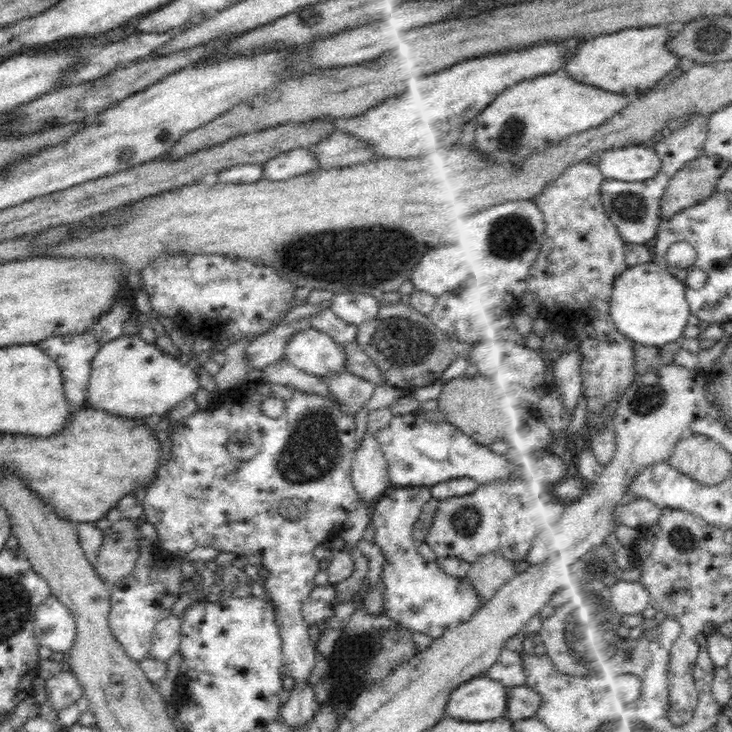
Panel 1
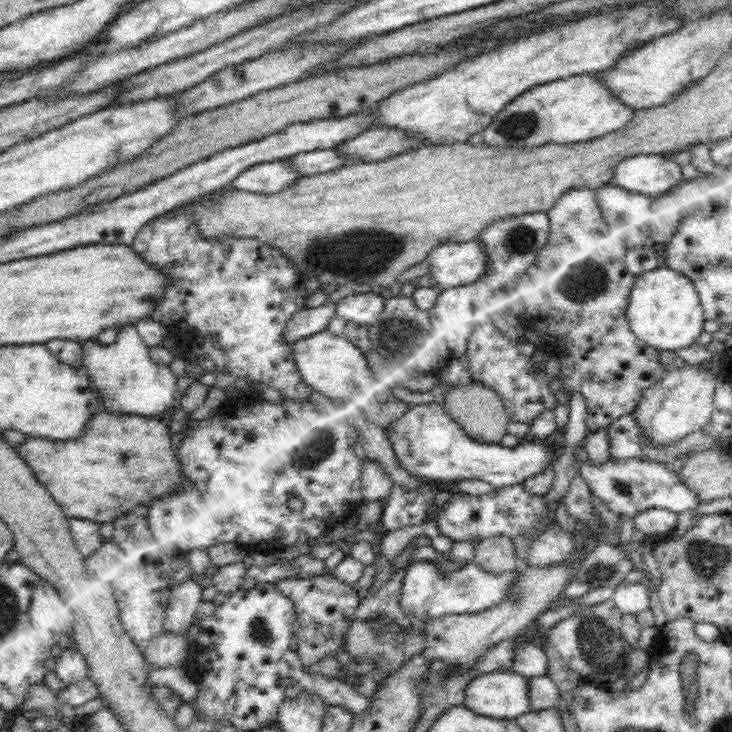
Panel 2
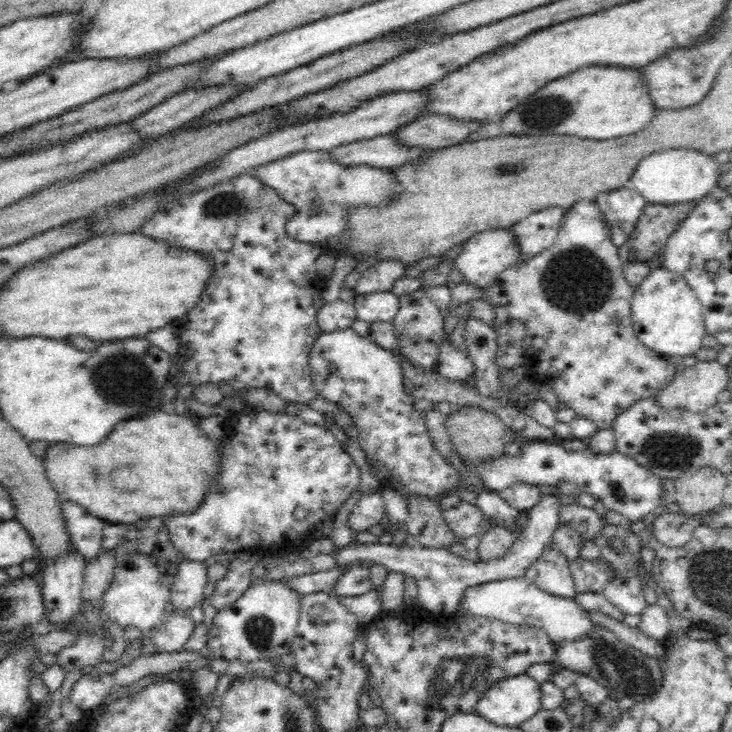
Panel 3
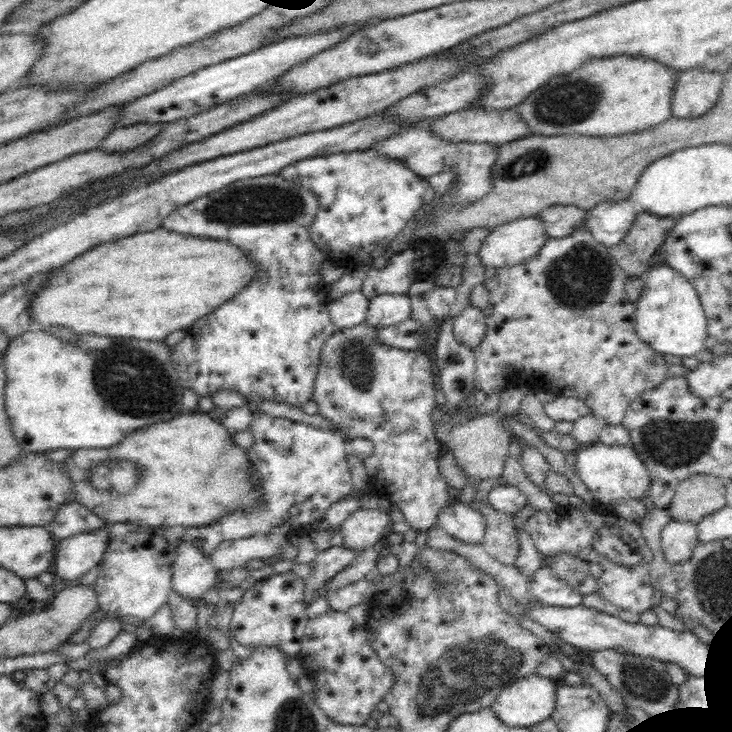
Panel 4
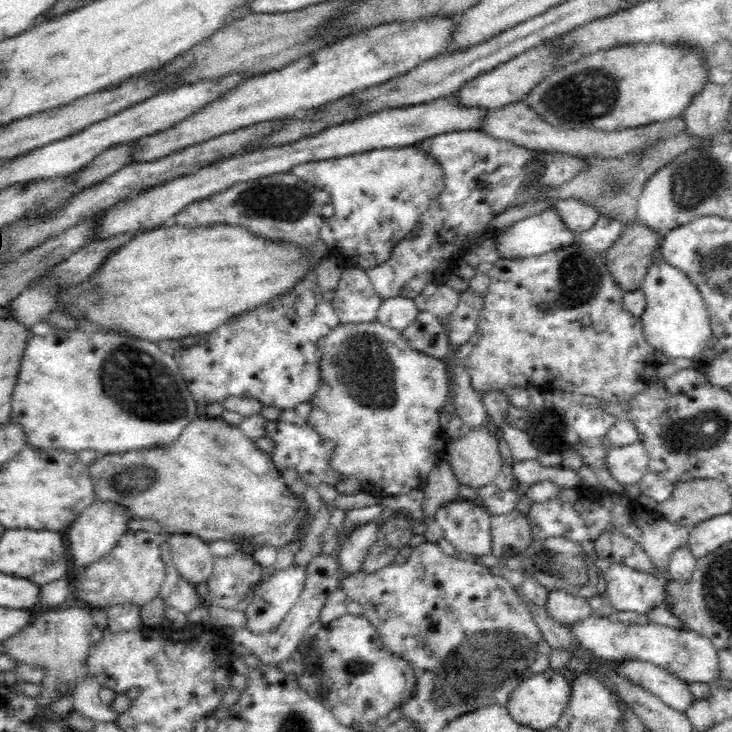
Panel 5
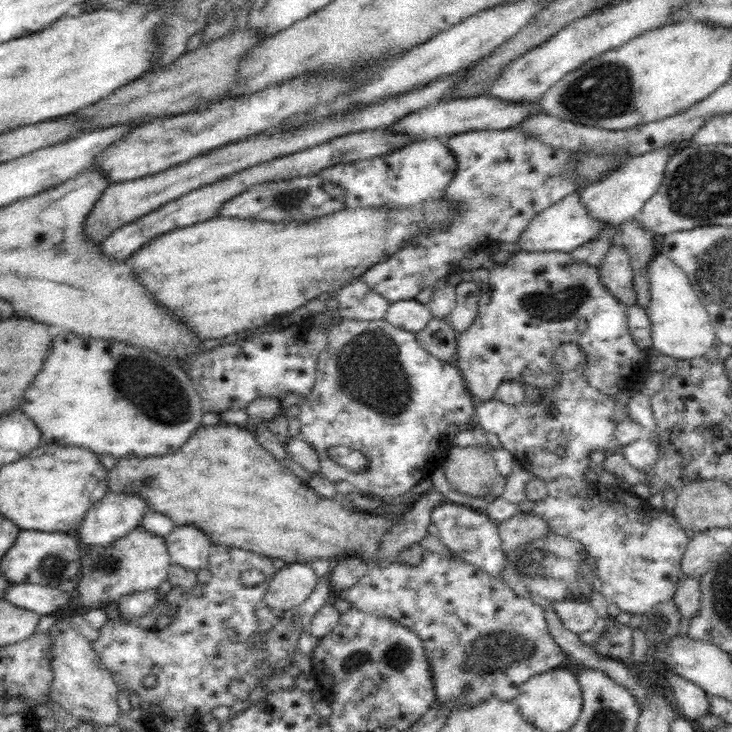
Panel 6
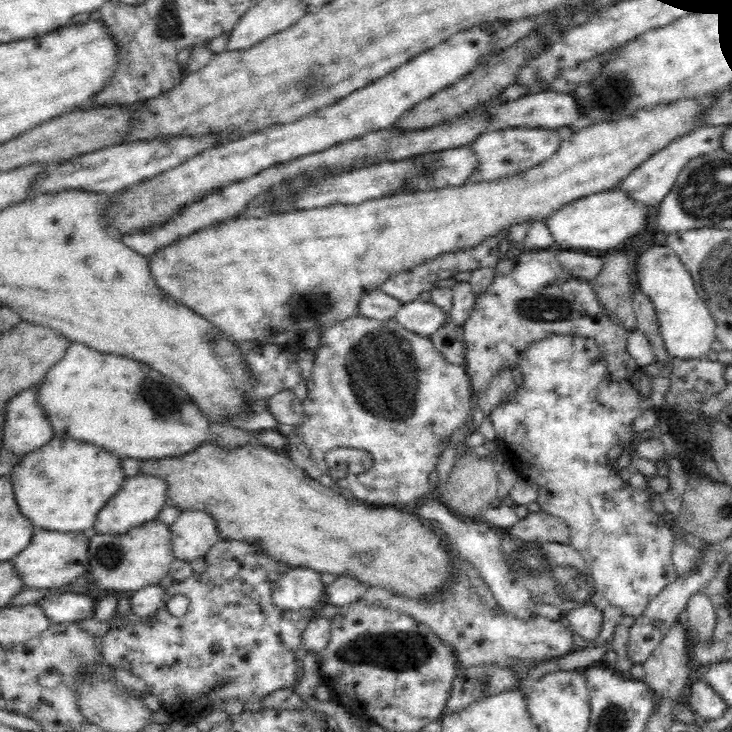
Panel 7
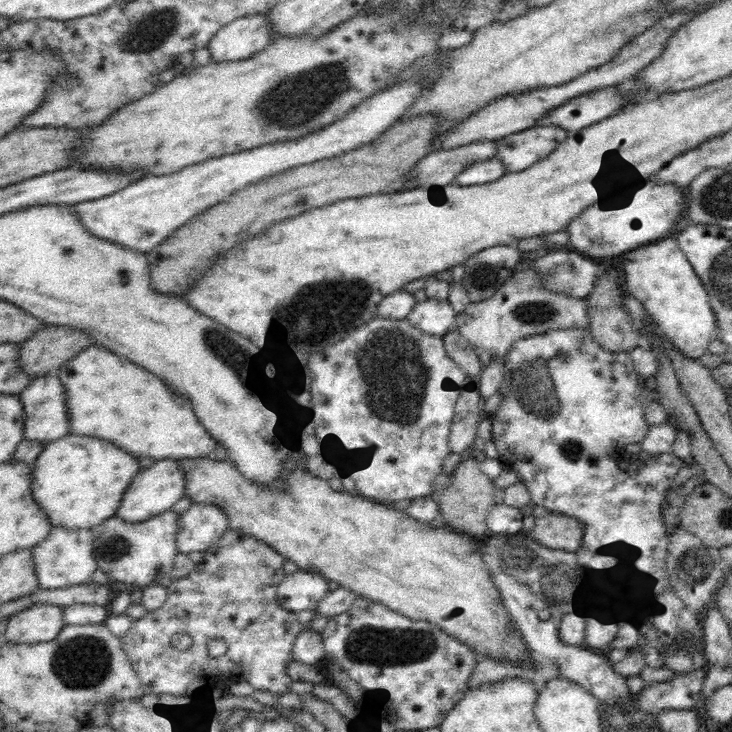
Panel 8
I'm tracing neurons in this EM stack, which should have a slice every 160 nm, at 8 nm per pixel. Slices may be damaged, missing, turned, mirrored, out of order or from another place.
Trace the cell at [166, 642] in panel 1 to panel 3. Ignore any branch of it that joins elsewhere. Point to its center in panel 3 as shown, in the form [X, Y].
[188, 591]

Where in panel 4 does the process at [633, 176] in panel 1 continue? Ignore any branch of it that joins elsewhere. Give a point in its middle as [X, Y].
[677, 184]

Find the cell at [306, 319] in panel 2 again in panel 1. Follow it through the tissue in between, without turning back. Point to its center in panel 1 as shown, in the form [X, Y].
[260, 352]

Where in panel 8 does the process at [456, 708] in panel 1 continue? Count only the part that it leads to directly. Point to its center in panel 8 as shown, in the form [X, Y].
[569, 714]

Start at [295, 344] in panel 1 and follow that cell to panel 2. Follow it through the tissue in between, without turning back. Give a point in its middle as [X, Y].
[329, 363]

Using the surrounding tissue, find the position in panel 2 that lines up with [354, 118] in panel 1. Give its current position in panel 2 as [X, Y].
[347, 116]

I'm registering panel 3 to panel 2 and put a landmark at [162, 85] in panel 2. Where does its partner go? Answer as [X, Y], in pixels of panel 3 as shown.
[167, 82]

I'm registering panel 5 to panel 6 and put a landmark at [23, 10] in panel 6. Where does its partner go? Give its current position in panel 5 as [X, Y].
[23, 10]

